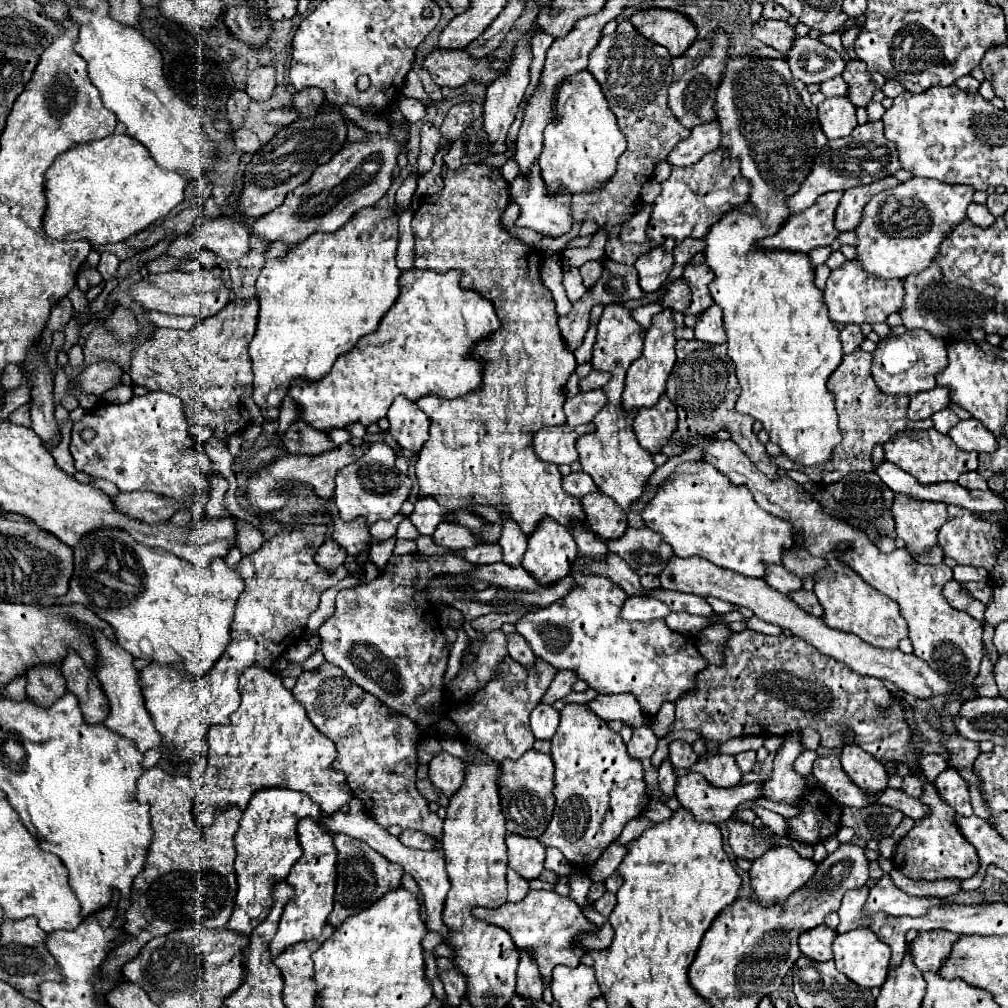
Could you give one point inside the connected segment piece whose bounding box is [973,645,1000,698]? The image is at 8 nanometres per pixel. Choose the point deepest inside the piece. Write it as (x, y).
(985, 685)

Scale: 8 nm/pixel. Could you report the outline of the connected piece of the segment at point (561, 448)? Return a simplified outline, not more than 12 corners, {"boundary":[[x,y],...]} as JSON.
{"boundary":[[594,424],[548,426],[534,434],[534,452],[544,462],[578,460],[576,438]]}

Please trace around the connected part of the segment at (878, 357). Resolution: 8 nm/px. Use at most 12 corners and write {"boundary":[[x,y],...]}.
{"boundary":[[928,332],[884,338],[872,378],[888,396],[936,388],[946,340]]}

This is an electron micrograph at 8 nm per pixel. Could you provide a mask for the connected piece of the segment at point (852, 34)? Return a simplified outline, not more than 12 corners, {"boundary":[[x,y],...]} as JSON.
{"boundary":[[854,25],[841,37],[842,44],[851,59],[858,59],[854,42],[861,26]]}

